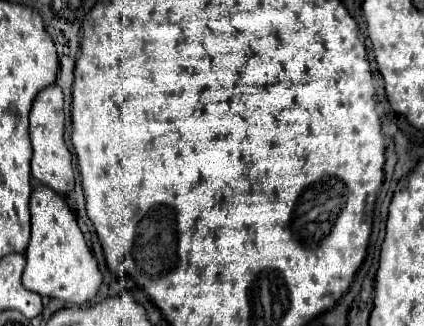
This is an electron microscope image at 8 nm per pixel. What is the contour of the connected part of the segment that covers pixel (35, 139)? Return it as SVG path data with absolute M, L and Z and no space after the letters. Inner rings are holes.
M57 84L43 88L37 98L33 100L29 112L29 134L33 144L33 160L31 160L31 174L41 184L47 184L57 194L67 194L73 190L73 164L71 152L63 142L63 92Z

